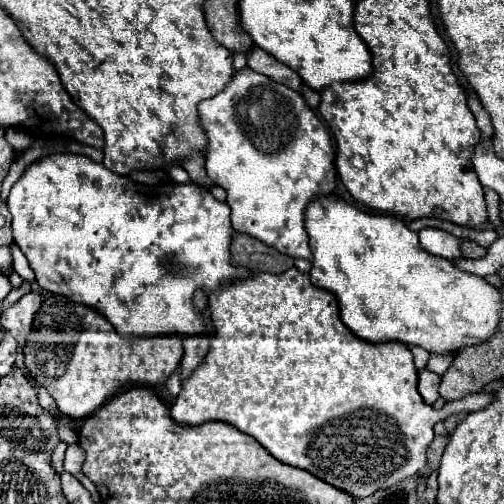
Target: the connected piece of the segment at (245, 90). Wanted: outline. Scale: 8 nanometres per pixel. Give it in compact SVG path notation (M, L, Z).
M251 68L235 72L225 90L209 100L203 100L199 104L199 116L201 126L209 138L205 168L209 178L227 192L233 230L263 240L287 256L305 258L311 262L313 258L309 250L309 236L305 230L307 204L325 194L333 196L337 188L333 164L335 150L325 124L305 104L301 94L269 80L263 74L253 72Z

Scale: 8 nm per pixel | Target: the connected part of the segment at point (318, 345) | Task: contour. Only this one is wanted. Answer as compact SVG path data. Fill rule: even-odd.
M291 268L283 274L253 274L249 280L227 282L209 298L217 336L205 362L185 380L171 416L181 426L225 422L253 436L277 460L303 468L323 482L347 492L353 500L371 496L417 474L427 464L433 426L451 414L489 406L495 394L469 394L435 410L417 392L413 354L403 344L369 344L359 340L339 318L339 304L331 292L309 282L309 274Z

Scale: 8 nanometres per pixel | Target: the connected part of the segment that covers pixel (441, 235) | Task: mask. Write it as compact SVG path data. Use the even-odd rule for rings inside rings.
M423 228L419 232L419 240L421 246L425 250L429 250L435 256L443 256L447 260L461 260L461 248L459 248L459 238L455 238L453 234L439 230L439 228Z

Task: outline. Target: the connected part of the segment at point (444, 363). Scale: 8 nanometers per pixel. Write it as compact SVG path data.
M431 354L427 368L429 368L431 372L435 372L435 374L439 374L439 376L441 376L441 374L445 374L445 372L447 372L447 368L451 366L451 362L453 362L453 356L451 356L451 354L445 354L445 356Z

